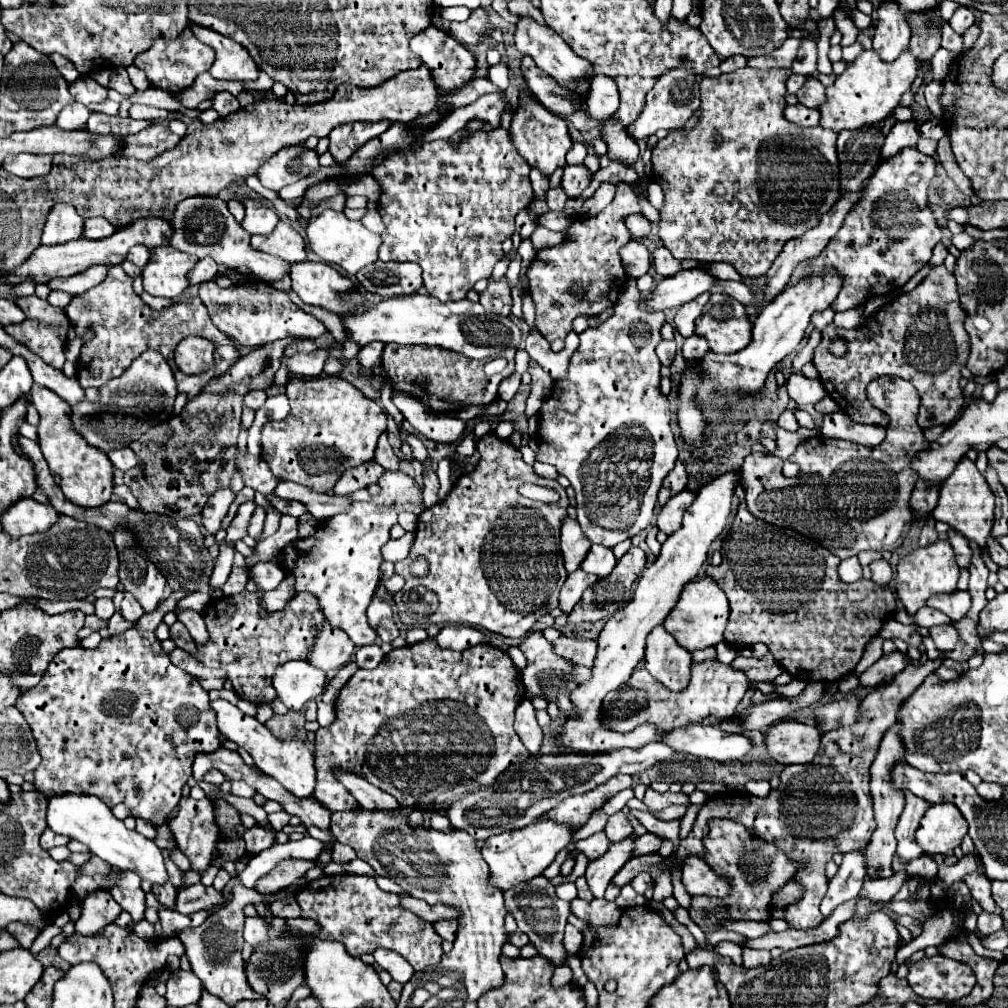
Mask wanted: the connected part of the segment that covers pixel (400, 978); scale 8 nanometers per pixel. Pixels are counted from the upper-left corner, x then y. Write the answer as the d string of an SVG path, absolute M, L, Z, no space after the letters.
M377 949L373 953L373 957L393 977L393 981L403 985L413 977L411 965L407 965L407 961L403 961L403 957L399 957L399 953L391 953L387 949Z

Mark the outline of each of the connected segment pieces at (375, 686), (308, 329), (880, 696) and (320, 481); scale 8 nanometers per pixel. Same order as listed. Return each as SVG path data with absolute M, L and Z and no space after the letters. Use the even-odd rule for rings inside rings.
M425 639L415 645L393 649L385 655L377 669L359 669L345 683L335 701L337 719L333 725L319 727L315 731L313 747L319 783L313 797L331 813L360 809L359 803L345 791L344 785L335 781L333 767L361 775L375 787L391 793L405 809L437 809L439 797L453 801L469 791L493 785L509 765L521 763L529 757L529 751L513 729L513 713L523 697L523 691L519 671L515 669L511 657L493 645L475 645L465 651L451 651L441 649L433 639ZM429 757L437 759L437 769L423 763Z
M207 281L199 287L199 297L203 305L209 309L209 317L213 325L243 347L261 347L285 337L315 339L327 333L321 321L301 311L283 291L277 291L267 283L233 285L233 287L221 289L215 281Z
M943 657L927 663L907 665L895 679L875 687L861 701L859 717L851 727L835 729L821 737L821 747L817 753L829 753L829 757L817 759L813 765L797 765L797 777L783 777L783 785L771 789L769 797L757 799L743 793L723 793L711 797L711 801L699 811L693 831L681 841L677 857L683 861L687 855L703 855L703 837L707 835L707 821L713 817L727 817L743 823L751 833L775 843L789 857L809 859L807 869L797 873L797 881L807 889L803 899L787 907L787 921L791 929L811 929L823 921L819 913L819 903L827 893L825 863L835 853L847 853L851 849L867 847L871 833L877 829L873 815L873 799L869 791L869 767L877 755L879 743L885 731L895 725L895 713L899 711L899 701L909 697L923 679L935 673L943 665Z
M337 375L313 377L311 381L307 381L305 377L293 377L287 383L287 399L291 403L291 413L283 421L269 421L263 427L261 437L261 457L263 461L267 461L275 477L279 477L281 481L305 485L317 493L327 493L335 487L335 483L347 469L373 459L377 441L387 429L387 417L373 399L367 399L349 381Z

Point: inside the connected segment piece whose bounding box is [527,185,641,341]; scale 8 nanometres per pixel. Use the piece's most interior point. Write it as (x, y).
(591, 254)

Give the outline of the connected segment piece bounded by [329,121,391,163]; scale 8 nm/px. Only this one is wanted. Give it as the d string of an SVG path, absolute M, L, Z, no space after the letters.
M377 121L377 123L347 123L339 125L329 135L329 153L337 163L345 163L357 149L361 149L367 141L379 137L387 131L391 121Z

